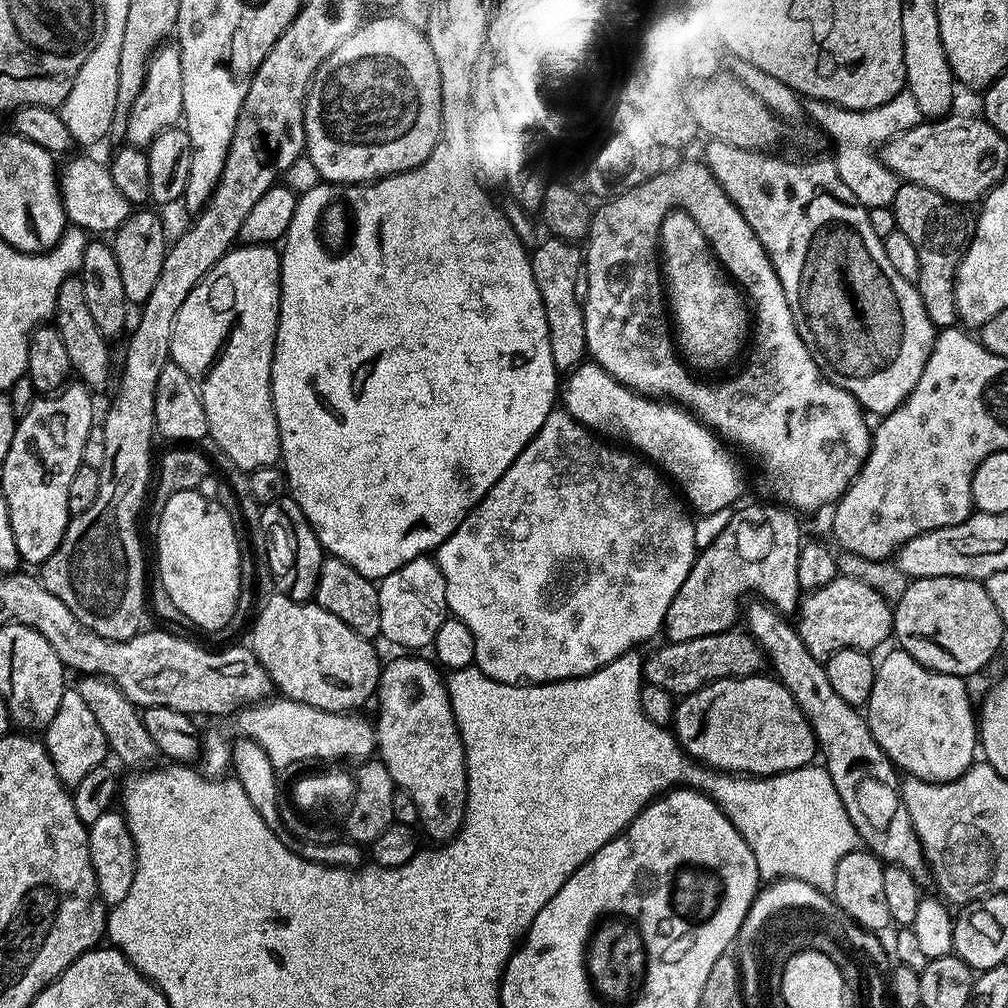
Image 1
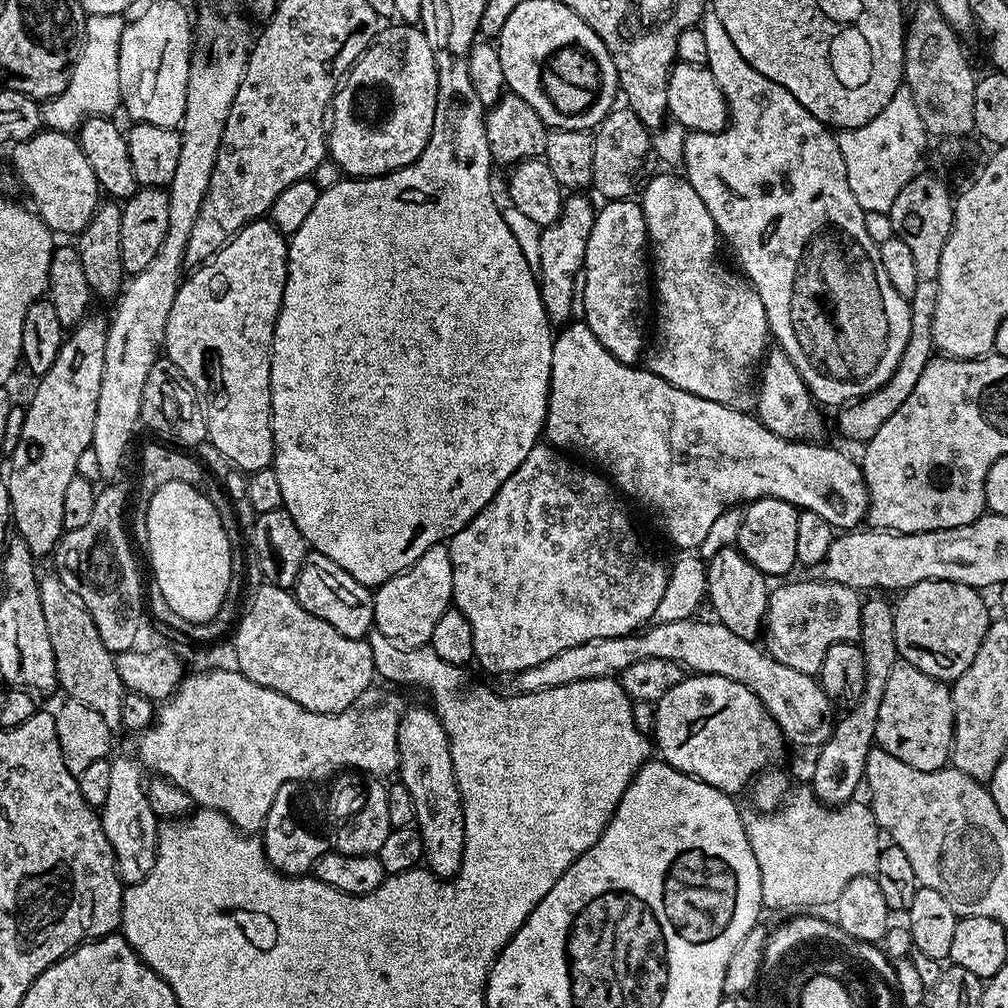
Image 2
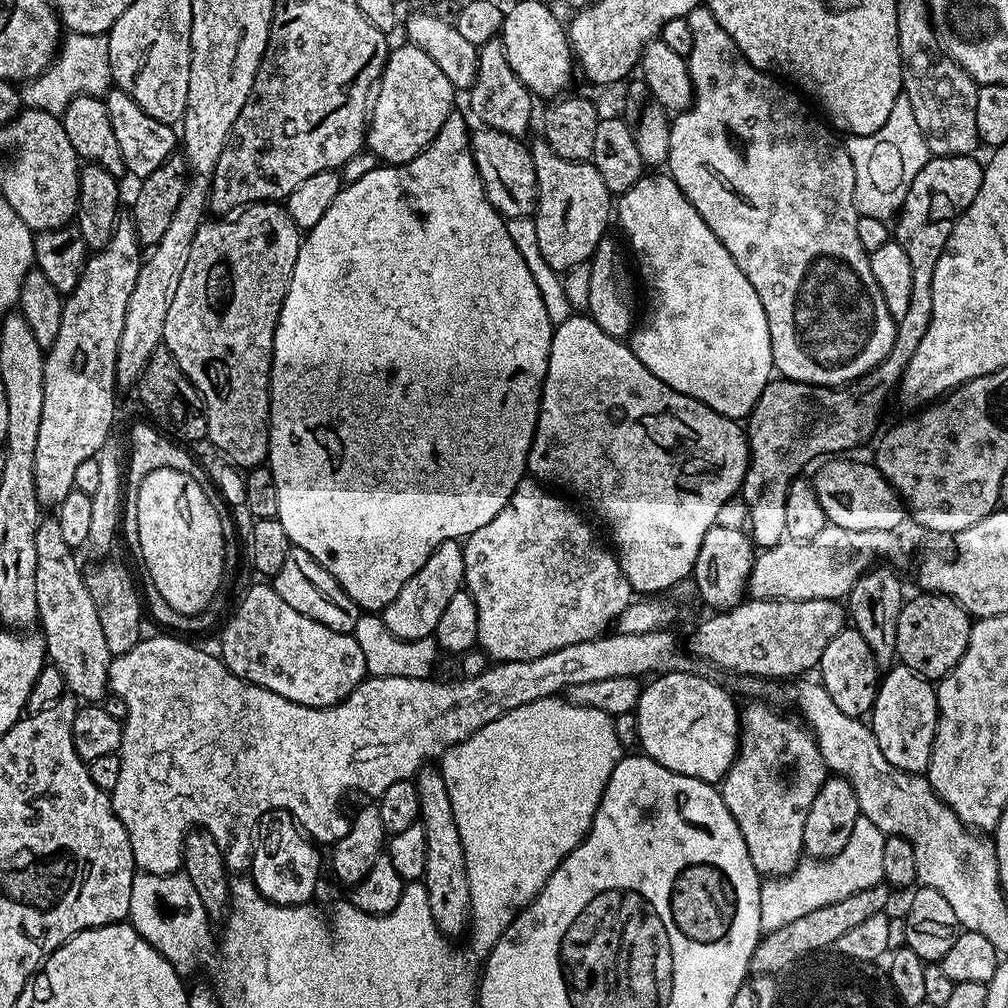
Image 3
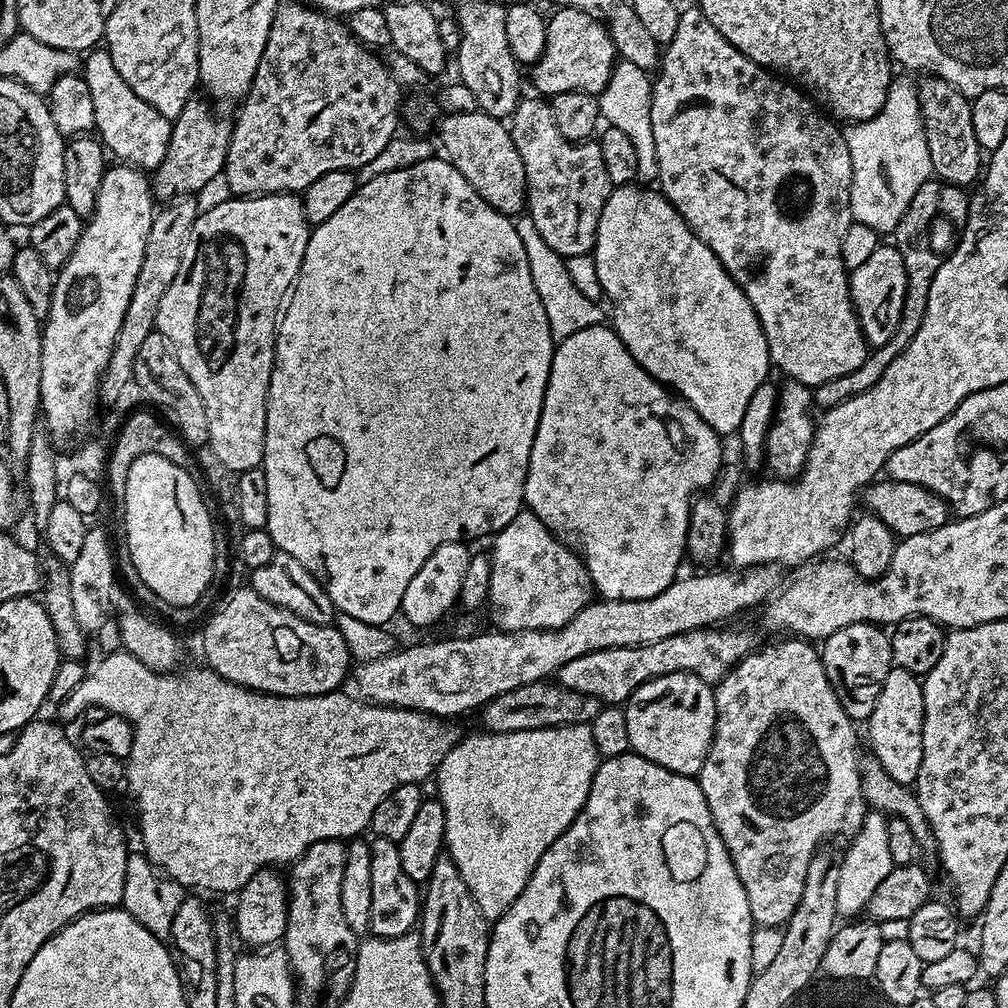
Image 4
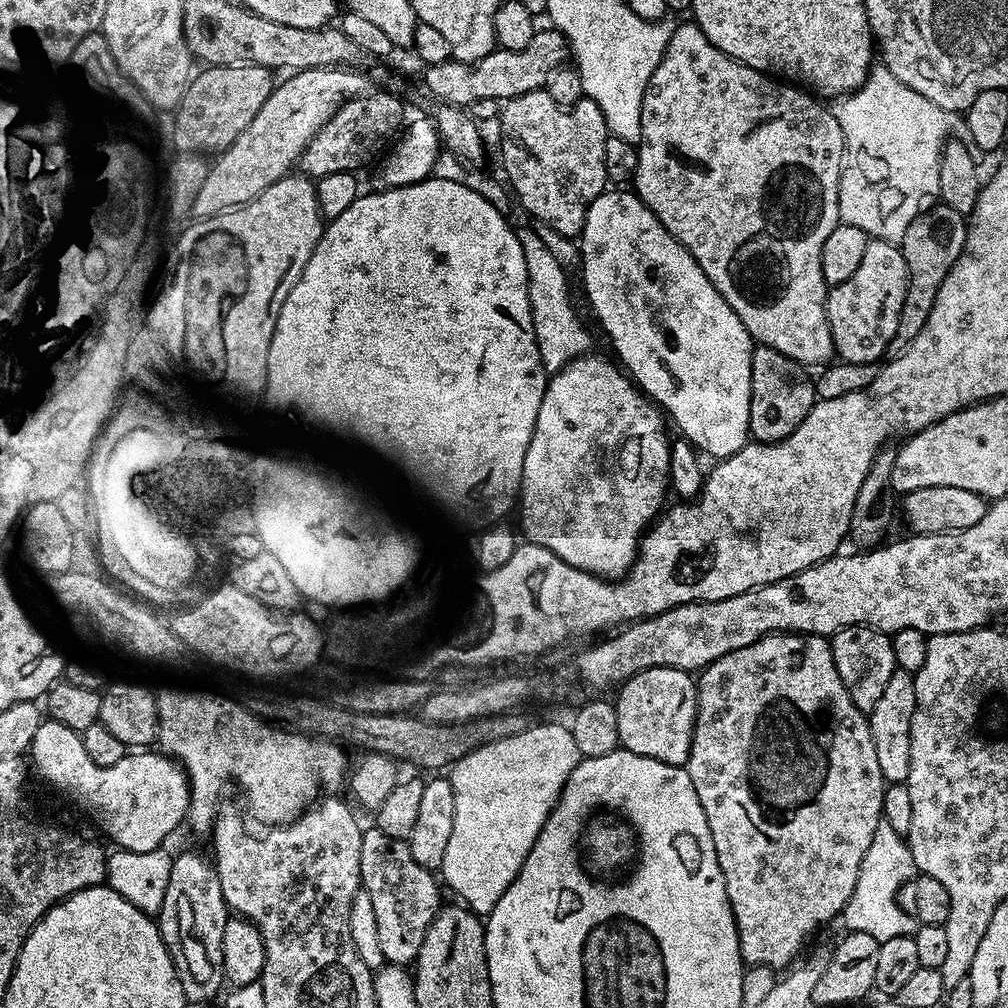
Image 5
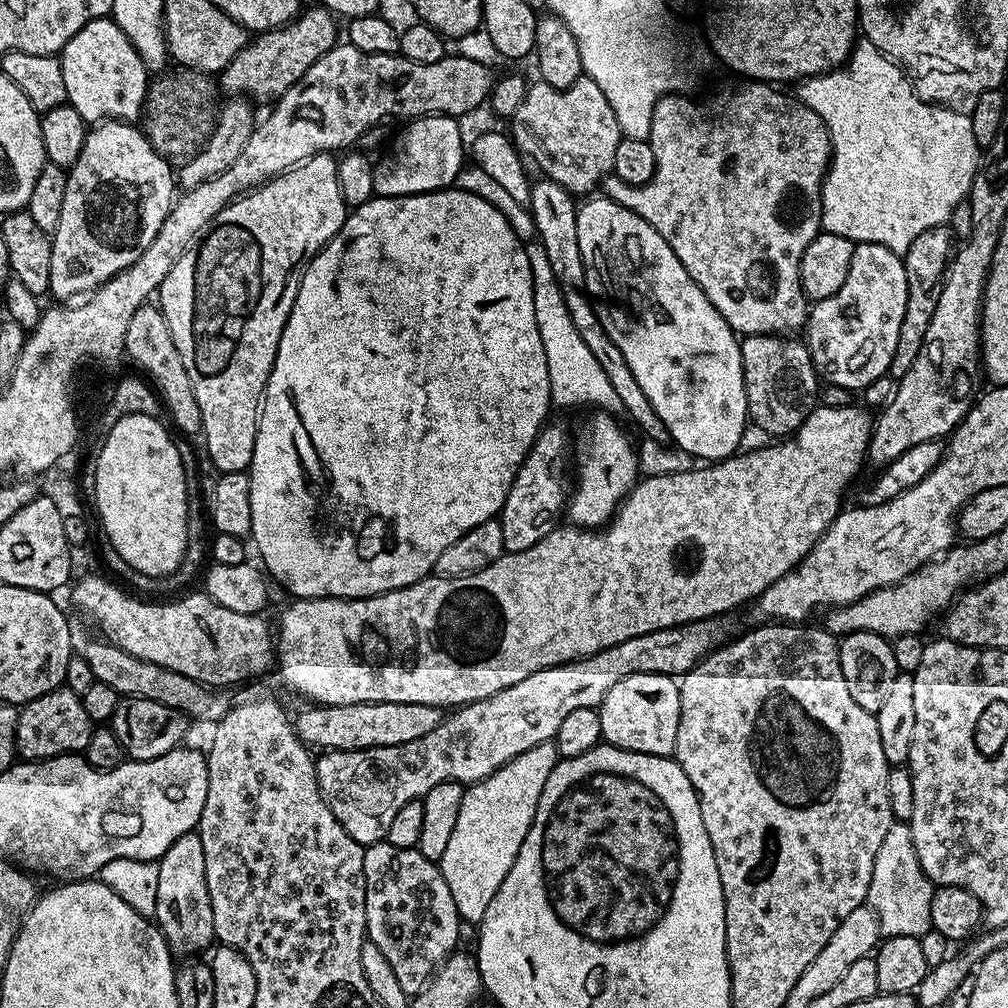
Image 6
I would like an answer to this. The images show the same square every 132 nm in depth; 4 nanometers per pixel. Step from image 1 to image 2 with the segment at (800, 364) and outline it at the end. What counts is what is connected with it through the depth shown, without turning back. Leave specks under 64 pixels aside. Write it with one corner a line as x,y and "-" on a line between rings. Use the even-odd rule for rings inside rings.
635,199
610,200
597,211
594,218
594,230
590,230
590,238
586,242
584,267
582,269
582,308
584,304
583,323
587,324
594,338
614,354
616,360
623,364
635,365
641,359
646,348
646,332
644,336
644,320
640,312
648,308
650,300
650,252
648,243
648,227
644,217
644,209
-
772,351
765,355
758,372
755,415
766,426
766,430
778,434
784,440
804,442
809,438
819,437
816,435
820,432
821,409
814,403
812,393
808,391
806,382
798,374
794,362
790,362
785,352

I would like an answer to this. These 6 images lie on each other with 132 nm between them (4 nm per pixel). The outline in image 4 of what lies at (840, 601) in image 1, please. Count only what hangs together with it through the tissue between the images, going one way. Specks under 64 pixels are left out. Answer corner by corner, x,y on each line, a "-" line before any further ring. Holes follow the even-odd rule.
732,626
695,628
692,632
674,634
674,638
661,638
659,642
594,650
566,662
566,666
557,670
554,680
563,688
578,690
578,694
590,694
606,706
623,705
638,686
675,672
689,672
715,686
754,648
752,636
746,629
728,627

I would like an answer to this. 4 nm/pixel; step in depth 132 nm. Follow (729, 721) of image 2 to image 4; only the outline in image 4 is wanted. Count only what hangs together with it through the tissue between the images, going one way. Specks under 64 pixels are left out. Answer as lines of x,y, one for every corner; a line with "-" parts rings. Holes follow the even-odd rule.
689,672
666,674
638,686
623,709
631,751
674,774
699,777
716,733
713,685

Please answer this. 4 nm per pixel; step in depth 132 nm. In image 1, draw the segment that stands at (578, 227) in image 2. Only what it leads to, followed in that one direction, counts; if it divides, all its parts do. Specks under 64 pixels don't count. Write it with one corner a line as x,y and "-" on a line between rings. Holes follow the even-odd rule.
548,238
548,241
531,249
530,259
538,294
542,294
542,306
546,310
546,326
550,334
550,358
554,358
557,373
567,374
588,356
586,342
586,318
581,293
576,293
576,279
582,276
582,252
575,243

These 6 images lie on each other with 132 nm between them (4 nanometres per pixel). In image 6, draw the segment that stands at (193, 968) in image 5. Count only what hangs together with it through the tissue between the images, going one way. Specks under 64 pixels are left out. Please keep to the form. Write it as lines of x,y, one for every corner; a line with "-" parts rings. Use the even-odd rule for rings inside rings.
193,830
182,834
182,838
178,838
174,842
174,846
170,846
170,850
166,850
166,854
160,856
158,861
158,906
154,920
173,953
196,952
192,954
200,954
203,948
211,949
213,947
216,940
214,910
210,906
210,890
206,886
206,853
202,850
202,838
199,831

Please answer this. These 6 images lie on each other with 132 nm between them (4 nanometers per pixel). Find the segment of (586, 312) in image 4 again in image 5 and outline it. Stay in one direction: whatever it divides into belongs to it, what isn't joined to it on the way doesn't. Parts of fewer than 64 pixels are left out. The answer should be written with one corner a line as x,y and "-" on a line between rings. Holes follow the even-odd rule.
516,228
516,237
526,258
530,310
534,318
534,332
538,350
544,363
544,371
549,374
560,372
571,360
589,355
593,351
592,336
584,329
576,308
572,305
572,292
568,289
568,276
560,265
552,248
532,228

